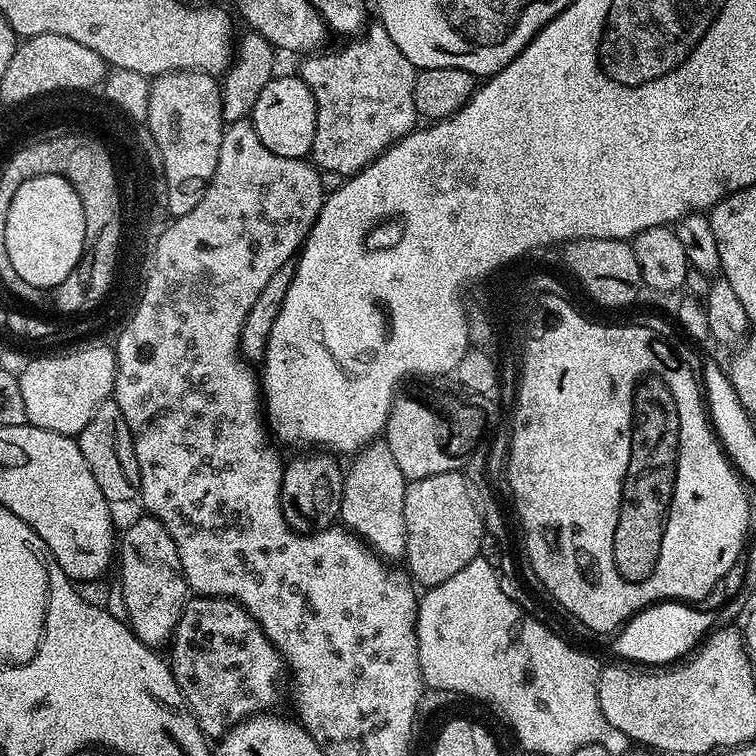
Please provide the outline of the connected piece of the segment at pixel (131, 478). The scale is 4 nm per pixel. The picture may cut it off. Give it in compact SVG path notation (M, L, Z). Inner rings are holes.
M109 398L94 410L94 418L86 422L80 432L78 443L82 450L82 458L86 458L86 466L90 466L90 474L94 474L94 482L98 482L98 490L108 499L109 505L124 504L127 500L136 500L140 495L140 471L138 458L134 454L134 442L130 434L130 426L126 426L126 418L122 418L122 410L118 410L116 401Z

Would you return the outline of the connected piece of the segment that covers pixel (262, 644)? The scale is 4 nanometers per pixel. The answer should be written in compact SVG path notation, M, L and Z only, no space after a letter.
M196 596L189 599L172 634L171 648L170 667L174 678L198 726L209 738L219 738L239 720L271 709L268 707L280 696L280 675L286 672L283 656L268 641L259 622L244 607L226 596Z

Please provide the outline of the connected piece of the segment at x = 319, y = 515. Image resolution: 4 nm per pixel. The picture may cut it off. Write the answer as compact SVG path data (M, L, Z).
M308 450L305 456L287 461L282 474L280 487L280 505L286 522L296 532L305 534L320 532L333 527L340 515L342 490L344 489L344 472L335 455L324 450Z

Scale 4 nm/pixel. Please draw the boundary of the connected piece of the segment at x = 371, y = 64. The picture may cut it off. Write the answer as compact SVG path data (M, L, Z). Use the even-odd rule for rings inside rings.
M379 22L369 23L366 31L347 41L345 48L336 48L333 52L320 50L308 54L298 69L301 80L310 86L310 94L314 94L316 107L316 125L314 126L314 142L310 160L320 172L334 170L334 174L355 176L370 162L379 158L387 148L392 147L397 140L407 136L417 127L418 117L414 106L414 82L417 68L410 58L394 46L390 34L386 34L384 25Z

